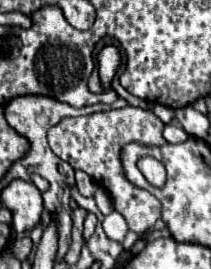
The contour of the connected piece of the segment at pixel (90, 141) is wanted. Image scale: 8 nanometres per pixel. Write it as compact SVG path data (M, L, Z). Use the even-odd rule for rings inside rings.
M122 107L122 109L108 109L100 113L92 113L86 117L72 117L62 119L58 125L48 129L48 145L50 149L74 169L88 173L100 187L104 187L114 203L114 209L128 221L130 231L146 231L152 229L154 223L160 219L162 205L160 201L146 189L138 189L126 181L122 173L120 151L122 145L130 141L138 141L140 145L164 145L166 139L162 137L164 123L150 111L140 107Z

